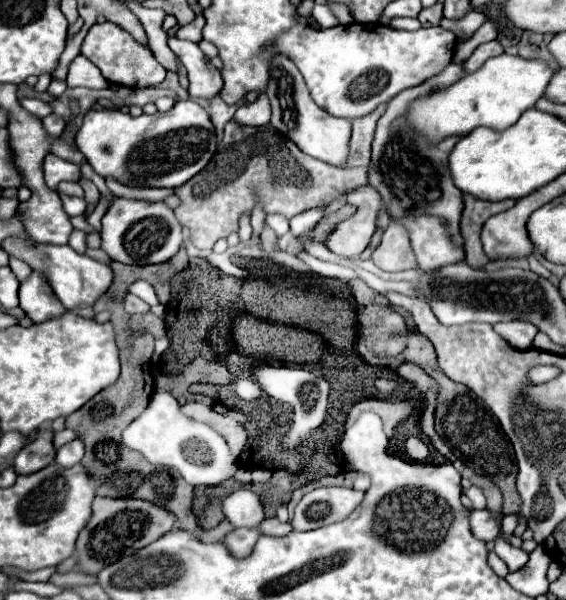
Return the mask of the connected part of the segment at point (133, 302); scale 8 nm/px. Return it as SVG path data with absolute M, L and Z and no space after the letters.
M124 295L124 299L122 299L122 305L124 305L124 311L128 313L128 315L134 315L134 313L144 313L144 311L148 311L150 307L148 307L148 303L144 303L140 297L134 297L134 295Z

